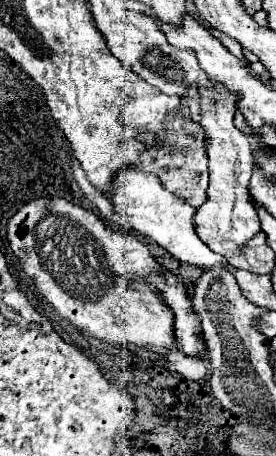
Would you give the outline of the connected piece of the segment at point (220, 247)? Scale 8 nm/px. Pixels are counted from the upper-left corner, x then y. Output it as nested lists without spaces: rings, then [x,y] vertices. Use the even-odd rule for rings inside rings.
[[[212,82],[212,88],[198,88],[202,98],[202,120],[200,126],[206,134],[206,152],[208,152],[208,170],[210,186],[206,190],[208,202],[204,202],[194,212],[194,226],[200,240],[214,252],[222,256],[236,256],[246,250],[246,242],[260,232],[258,214],[250,202],[248,182],[252,176],[252,148],[248,136],[244,136],[232,122],[234,118],[234,96],[224,88]]]

